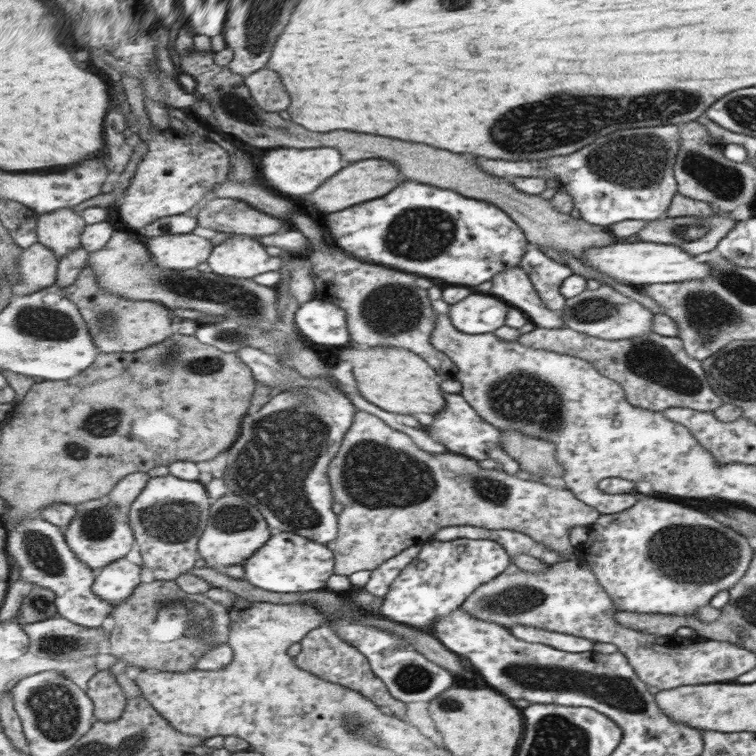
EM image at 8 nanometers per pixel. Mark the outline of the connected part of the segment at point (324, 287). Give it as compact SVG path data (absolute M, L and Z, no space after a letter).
M312 250L308 256L312 263L312 277L315 284L314 299L324 300L339 306L345 310L347 316L347 328L352 342L367 344L369 347L398 347L411 350L423 357L443 380L454 379L457 376L458 367L450 360L446 353L440 352L430 345L430 336L436 328L434 320L438 314L432 312L430 302L426 298L427 290L415 285L416 275L396 270L390 267L376 266L375 263L366 264L354 258L349 258L342 251L322 252Z

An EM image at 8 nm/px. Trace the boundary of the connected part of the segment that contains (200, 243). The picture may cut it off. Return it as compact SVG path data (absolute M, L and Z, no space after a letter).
M194 234L144 238L160 268L190 271L209 260L213 242Z

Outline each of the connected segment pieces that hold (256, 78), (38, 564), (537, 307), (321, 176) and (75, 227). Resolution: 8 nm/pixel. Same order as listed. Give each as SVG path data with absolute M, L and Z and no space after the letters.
M264 68L262 72L253 72L246 77L246 84L249 85L254 100L258 100L258 104L262 104L266 112L280 112L288 108L290 96L274 70Z
M43 516L26 519L9 533L7 550L14 565L19 566L21 578L56 592L60 616L90 628L102 628L108 616L114 612L116 604L94 592L99 571L79 557L61 526Z
M521 267L510 268L498 275L498 280L492 280L492 294L506 300L510 306L520 308L537 327L546 329L564 328L563 318L558 311L545 307L530 278Z
M276 148L276 150L270 150L256 167L262 170L264 178L268 178L267 181L278 191L297 199L317 191L324 180L328 180L330 176L334 176L338 170L344 168L344 160L336 148L312 148L312 150Z
M70 208L40 216L39 242L53 248L62 260L83 246L83 236L89 226L82 213Z

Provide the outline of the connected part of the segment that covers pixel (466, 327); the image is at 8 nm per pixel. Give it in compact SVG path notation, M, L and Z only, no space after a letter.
M470 294L450 308L450 320L454 320L454 328L460 332L486 335L494 333L496 328L504 327L508 306L492 296Z

